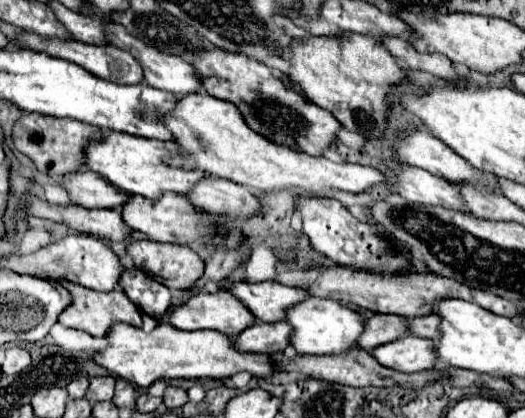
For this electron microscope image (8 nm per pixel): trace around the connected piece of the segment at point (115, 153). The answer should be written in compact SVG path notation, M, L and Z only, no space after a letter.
M105 132L101 144L91 144L85 148L87 156L87 168L107 178L113 186L133 194L133 196L145 196L151 200L159 200L165 192L175 194L189 194L193 186L203 178L205 174L201 170L183 170L173 168L165 162L165 156L175 156L179 152L179 146L175 142L161 142L131 134L117 134L117 132Z

